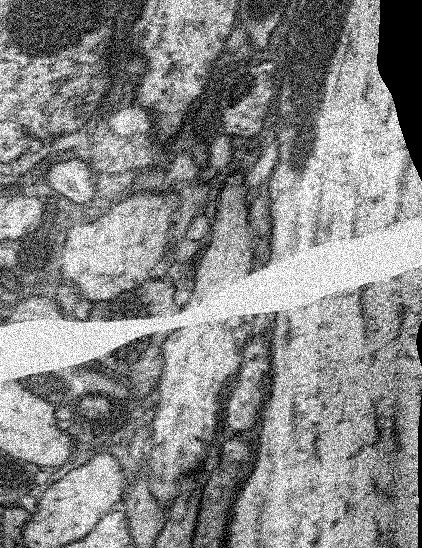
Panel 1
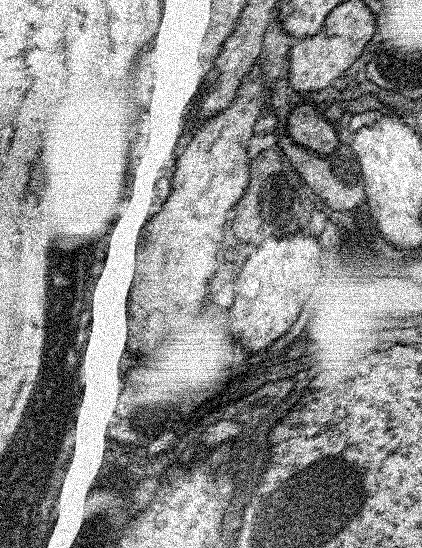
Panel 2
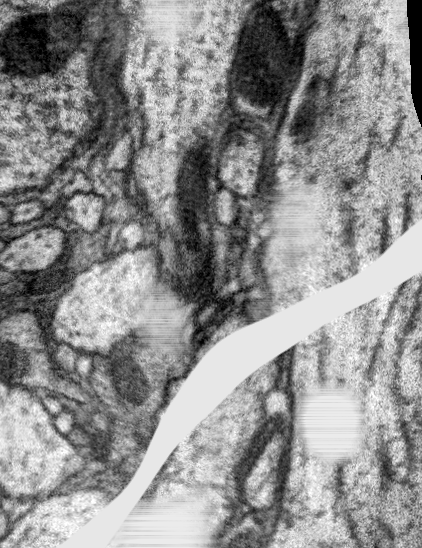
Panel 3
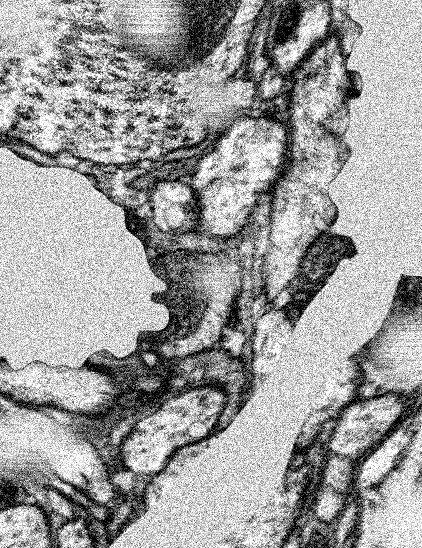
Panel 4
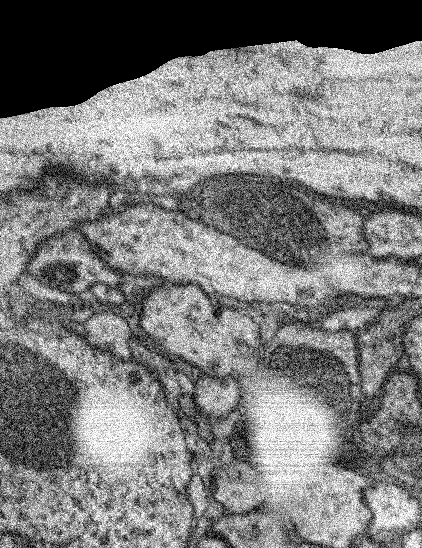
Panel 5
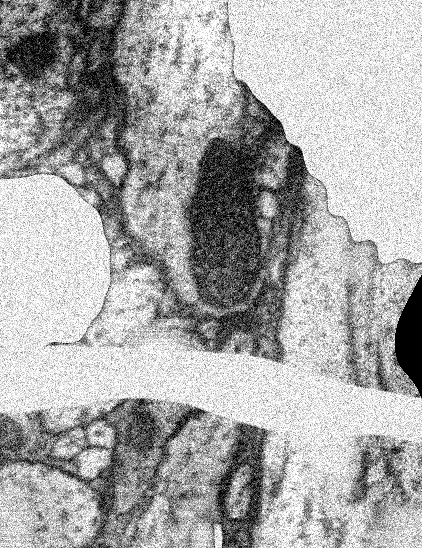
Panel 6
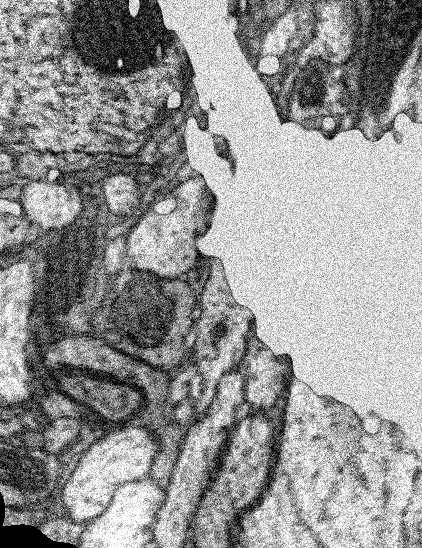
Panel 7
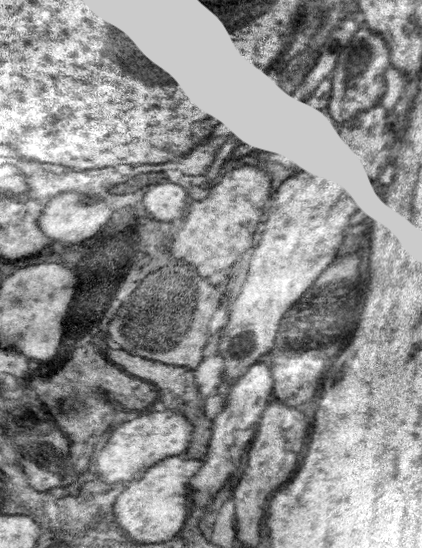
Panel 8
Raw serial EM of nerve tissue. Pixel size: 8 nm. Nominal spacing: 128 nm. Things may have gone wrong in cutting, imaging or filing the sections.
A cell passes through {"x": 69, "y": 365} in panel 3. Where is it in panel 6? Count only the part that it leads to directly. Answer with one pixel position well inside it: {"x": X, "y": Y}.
{"x": 69, "y": 446}

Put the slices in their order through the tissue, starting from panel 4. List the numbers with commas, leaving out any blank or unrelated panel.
4, 5, 8, 7, 2, 1, 3, 6

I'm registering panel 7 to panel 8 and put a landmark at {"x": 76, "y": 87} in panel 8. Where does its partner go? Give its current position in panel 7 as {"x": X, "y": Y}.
{"x": 54, "y": 80}

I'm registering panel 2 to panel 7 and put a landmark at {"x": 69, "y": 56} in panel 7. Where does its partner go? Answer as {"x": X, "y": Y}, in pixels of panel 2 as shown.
{"x": 357, "y": 468}

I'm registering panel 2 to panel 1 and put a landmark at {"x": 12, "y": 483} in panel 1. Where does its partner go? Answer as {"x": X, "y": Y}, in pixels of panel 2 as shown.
{"x": 403, "y": 56}

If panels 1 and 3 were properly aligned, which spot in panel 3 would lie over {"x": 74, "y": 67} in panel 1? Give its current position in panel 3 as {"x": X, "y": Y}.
{"x": 84, "y": 94}

